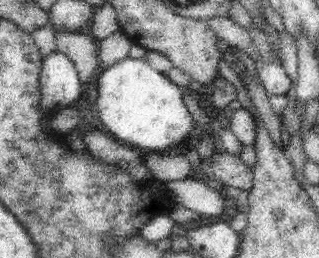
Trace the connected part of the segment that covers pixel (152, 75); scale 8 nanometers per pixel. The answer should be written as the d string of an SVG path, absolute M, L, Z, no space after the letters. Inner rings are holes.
M142 58L122 59L112 67L100 69L95 79L98 92L95 104L100 112L100 121L108 127L108 133L113 134L118 141L130 143L134 149L146 153L166 152L166 149L170 149L174 145L186 143L186 139L194 131L192 116L182 102L182 95L187 91L171 82L166 74L160 74L157 70L154 70Z

